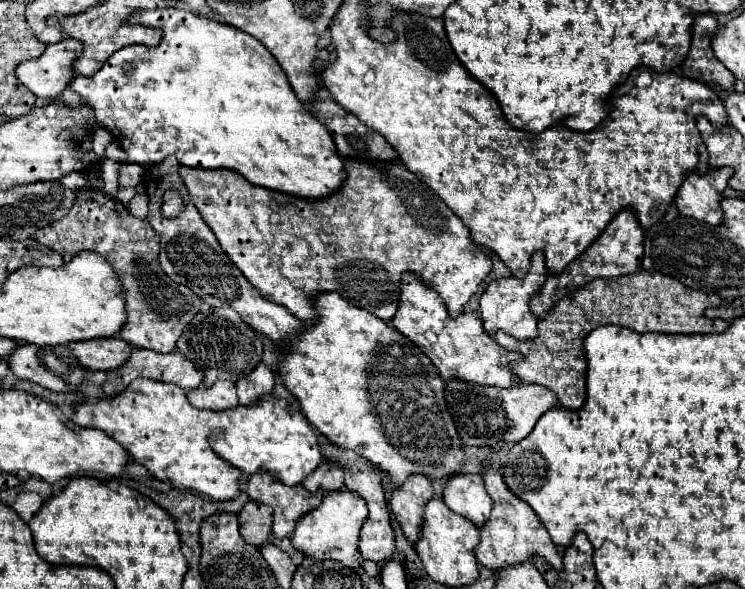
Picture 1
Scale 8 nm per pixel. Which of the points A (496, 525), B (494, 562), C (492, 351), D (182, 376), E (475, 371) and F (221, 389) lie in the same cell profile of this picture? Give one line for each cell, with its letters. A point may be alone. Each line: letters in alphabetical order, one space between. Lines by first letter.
A B
C E
D
F

